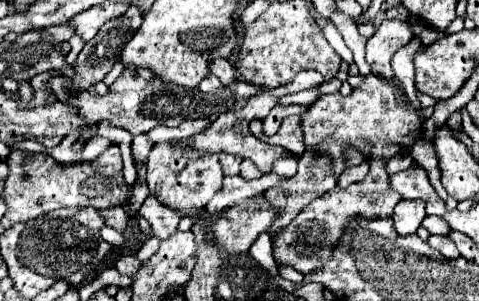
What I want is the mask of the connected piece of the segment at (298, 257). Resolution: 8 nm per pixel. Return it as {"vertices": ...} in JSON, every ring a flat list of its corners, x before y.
{"vertices":[[371,162,371,170,365,180,355,182,345,190,335,186,333,190,309,202,297,214,297,218,285,230,279,232,273,242,273,254,281,254,281,264,291,264,301,274,307,274,315,266,323,266,323,262,329,260,329,254,333,252,337,240,341,238,341,232,345,230,351,218,363,216,371,220,391,216,399,200,401,196,395,190,389,190,389,174,385,170,385,162]]}

